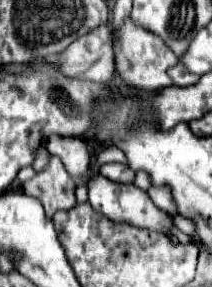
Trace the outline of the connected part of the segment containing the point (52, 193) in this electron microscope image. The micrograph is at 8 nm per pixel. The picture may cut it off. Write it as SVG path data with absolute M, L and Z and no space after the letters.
M55 156L43 172L23 186L23 190L43 204L47 220L51 220L57 210L71 210L75 206L75 180Z

